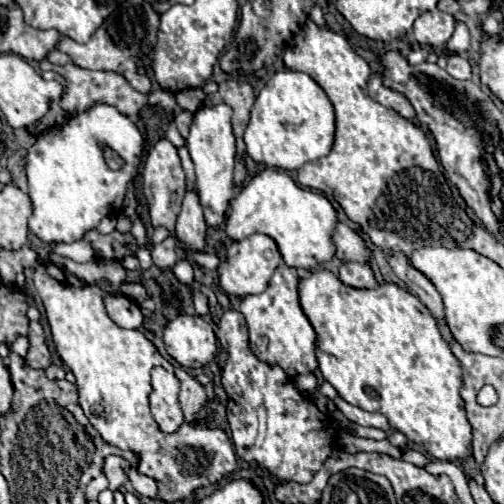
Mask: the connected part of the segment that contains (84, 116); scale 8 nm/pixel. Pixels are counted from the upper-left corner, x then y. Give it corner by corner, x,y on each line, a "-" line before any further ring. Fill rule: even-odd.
96,104
86,112
74,114
68,124
40,134
36,144
28,148
26,158
28,196
34,206
34,214
28,220
30,230
46,244
72,244
82,240
88,230
98,228
102,218
122,214
122,202
128,184
138,176
142,154
144,138
138,126
114,106
106,104
-
102,144
108,144
120,154
124,168
108,168
102,156

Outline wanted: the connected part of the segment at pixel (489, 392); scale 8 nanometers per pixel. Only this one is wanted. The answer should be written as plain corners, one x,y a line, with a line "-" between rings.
485,385
481,388
477,395
477,402
481,406
492,406
498,401
498,396
495,389
490,385

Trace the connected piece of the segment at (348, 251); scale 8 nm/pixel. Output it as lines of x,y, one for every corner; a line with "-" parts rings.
342,222
334,230
334,244
336,244
336,256
344,262
352,260
352,262
364,264
370,258
366,252
368,248
366,248
366,242
362,240
362,236

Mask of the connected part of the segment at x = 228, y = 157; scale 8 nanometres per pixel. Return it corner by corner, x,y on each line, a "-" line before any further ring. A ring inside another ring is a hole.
202,104
202,108
198,108
198,112
194,114
188,136
188,150
196,168
196,194
202,204
204,220
212,228
224,226
226,210
230,206
230,200
234,198
232,172
234,172
236,144
234,144
230,118
232,118
232,108
228,104
216,104
216,106

